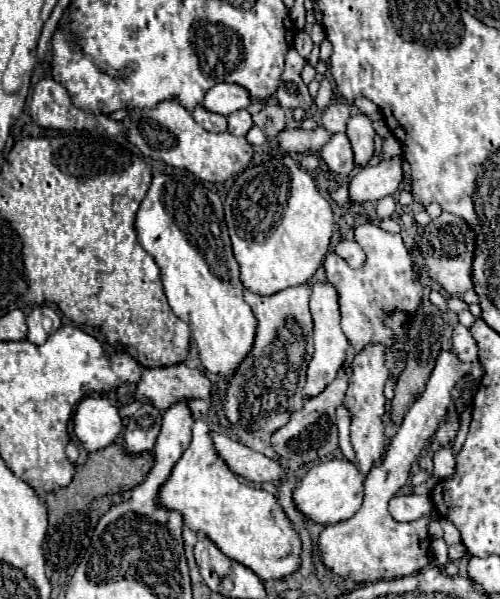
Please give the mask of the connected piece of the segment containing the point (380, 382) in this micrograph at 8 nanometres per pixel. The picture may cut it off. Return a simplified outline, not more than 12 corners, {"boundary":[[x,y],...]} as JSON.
{"boundary":[[386,347],[356,353],[344,405],[364,475],[382,457]]}

